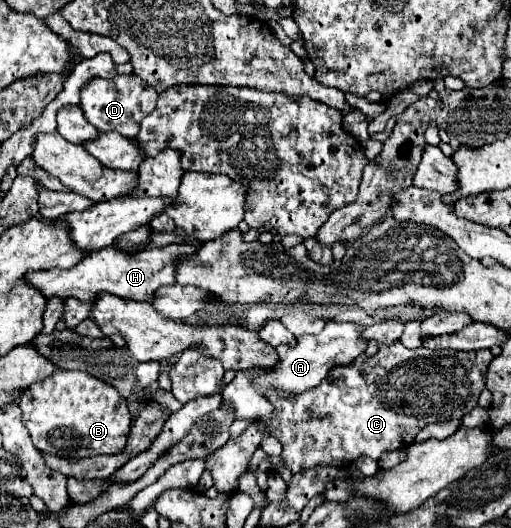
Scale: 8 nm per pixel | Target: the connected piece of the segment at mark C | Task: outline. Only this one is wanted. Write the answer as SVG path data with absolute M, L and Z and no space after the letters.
M400 341L380 347L380 351L374 357L356 357L350 365L342 365L330 371L330 375L314 389L302 393L302 395L288 395L288 393L280 393L280 391L270 391L268 397L272 401L274 409L274 419L272 419L272 435L282 443L282 461L284 465L292 471L292 473L300 473L318 465L334 465L334 467L344 467L350 465L352 461L356 461L358 457L372 457L372 459L380 459L382 453L386 451L394 451L394 449L404 449L408 445L412 445L414 437L418 435L420 429L424 429L428 423L442 423L442 421L452 421L452 419L462 419L468 411L472 411L478 405L478 395L484 389L486 383L486 369L492 361L492 353L488 349L480 349L480 351L452 351L452 349L426 349L426 347L418 347L418 349L406 349Z

